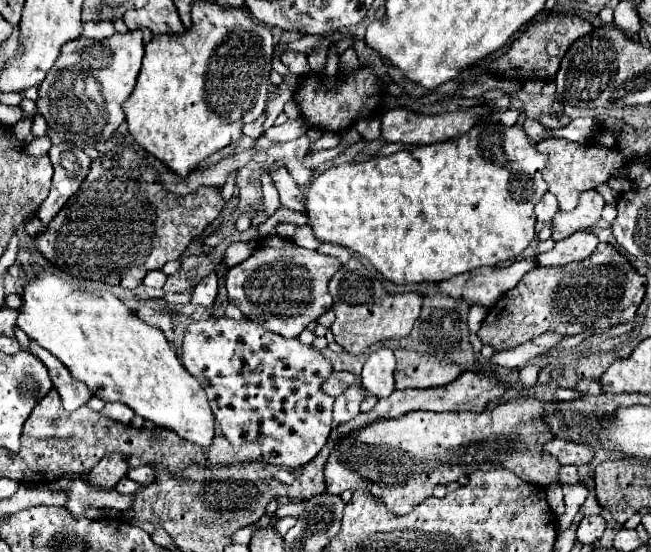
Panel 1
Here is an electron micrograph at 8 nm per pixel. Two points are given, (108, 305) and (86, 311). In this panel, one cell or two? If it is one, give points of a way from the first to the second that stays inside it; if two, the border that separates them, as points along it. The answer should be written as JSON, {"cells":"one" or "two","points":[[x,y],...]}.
{"cells":"one","points":[[97,306]]}

